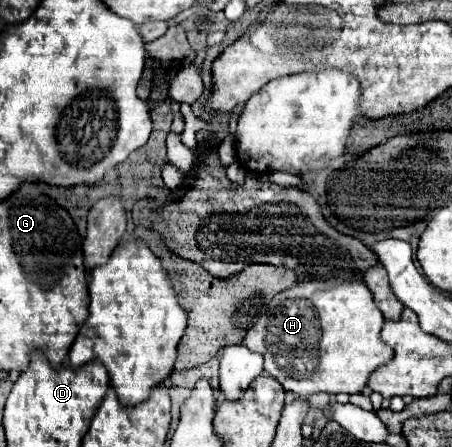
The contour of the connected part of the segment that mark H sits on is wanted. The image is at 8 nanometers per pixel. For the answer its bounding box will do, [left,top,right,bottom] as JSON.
[243,280,395,396]

